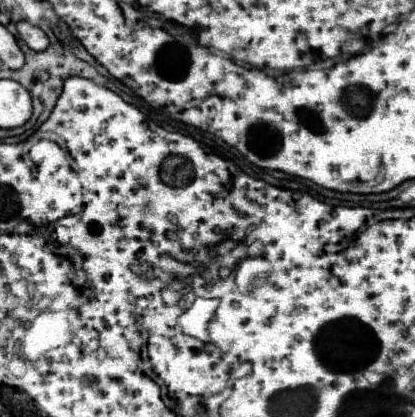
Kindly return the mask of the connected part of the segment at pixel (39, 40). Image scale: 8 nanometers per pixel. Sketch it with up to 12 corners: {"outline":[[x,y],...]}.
{"outline":[[20,21],[20,37],[34,51],[48,49],[48,37],[40,27]]}

